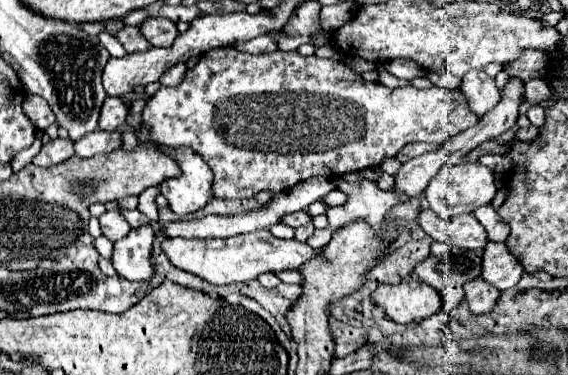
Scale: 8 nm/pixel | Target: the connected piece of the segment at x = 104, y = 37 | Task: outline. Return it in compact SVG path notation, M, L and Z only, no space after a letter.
M102 30L102 32L98 34L98 38L100 38L100 42L108 48L108 52L110 52L112 56L116 56L116 58L122 58L122 56L124 56L124 46L122 46L114 36L110 36L106 30Z

